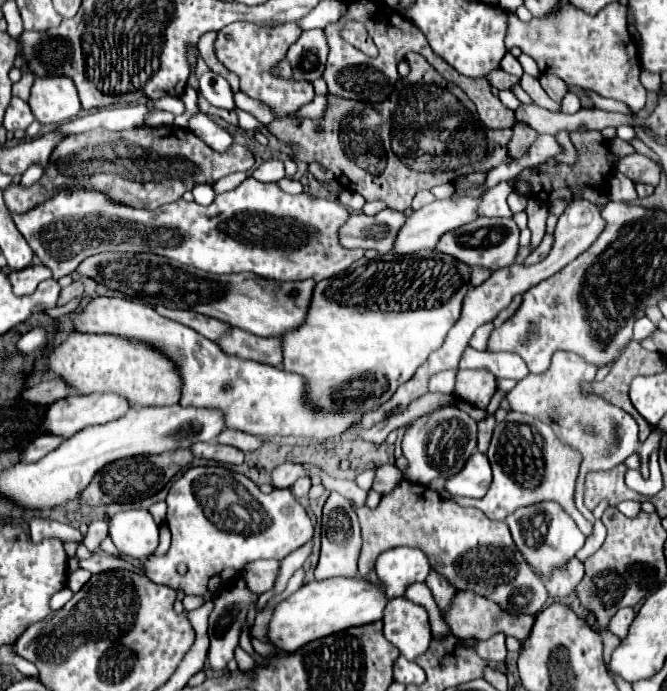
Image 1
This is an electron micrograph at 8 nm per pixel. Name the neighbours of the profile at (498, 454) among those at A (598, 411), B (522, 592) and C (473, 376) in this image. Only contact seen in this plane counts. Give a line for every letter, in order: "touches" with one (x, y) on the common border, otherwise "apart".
A: touches (555, 435)
B: touches (479, 509)
C: apart

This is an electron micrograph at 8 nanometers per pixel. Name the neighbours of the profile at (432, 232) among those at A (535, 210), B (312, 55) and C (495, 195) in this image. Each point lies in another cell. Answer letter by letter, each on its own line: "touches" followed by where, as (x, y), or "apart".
A: apart
B: apart
C: touches (478, 207)

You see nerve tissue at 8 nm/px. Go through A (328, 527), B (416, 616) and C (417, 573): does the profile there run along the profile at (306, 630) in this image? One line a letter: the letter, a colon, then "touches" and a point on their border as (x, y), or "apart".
A: touches (336, 576)
B: touches (384, 609)
C: touches (385, 592)

